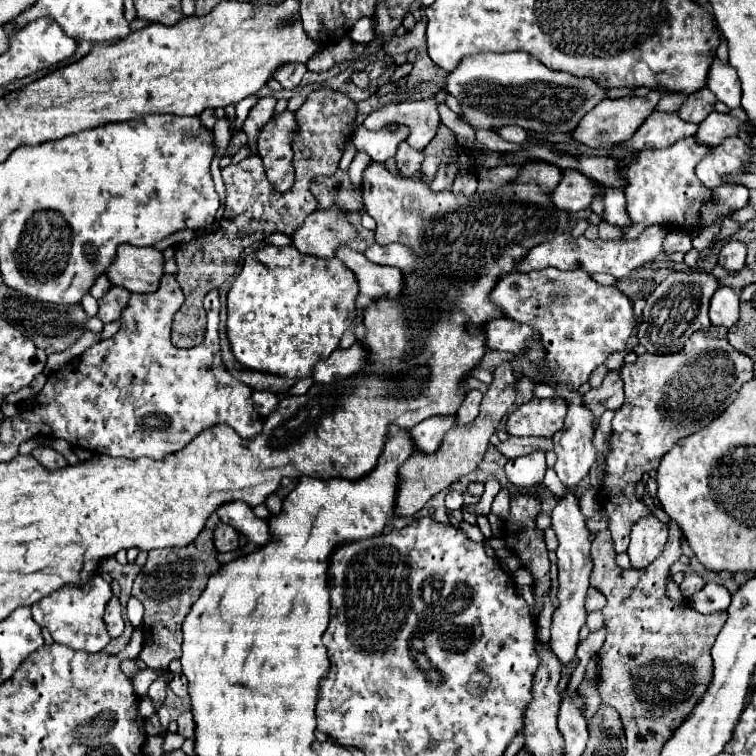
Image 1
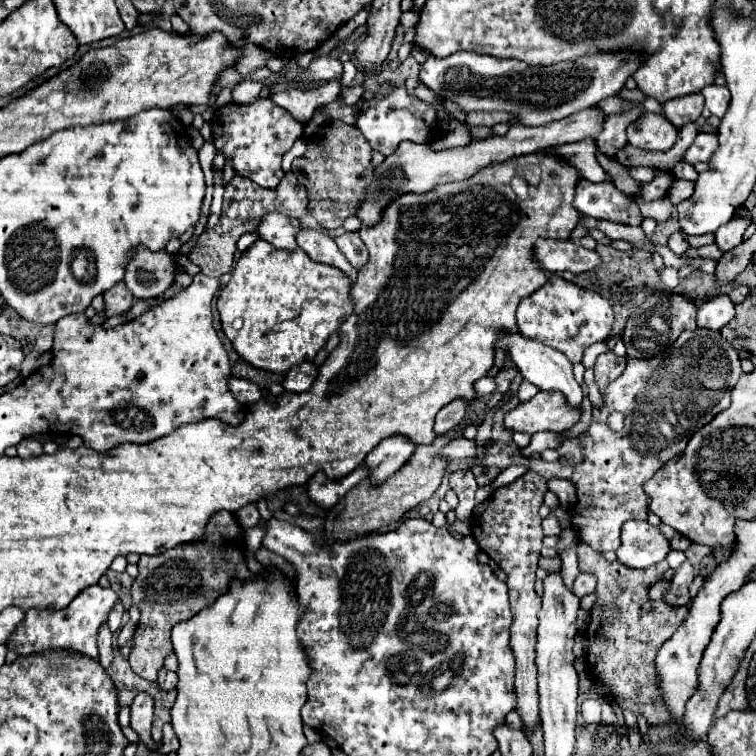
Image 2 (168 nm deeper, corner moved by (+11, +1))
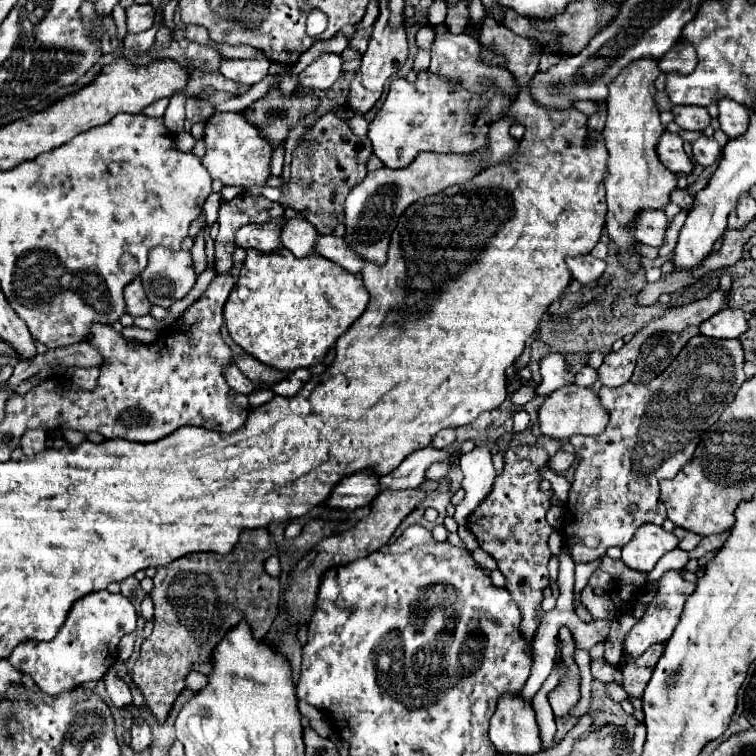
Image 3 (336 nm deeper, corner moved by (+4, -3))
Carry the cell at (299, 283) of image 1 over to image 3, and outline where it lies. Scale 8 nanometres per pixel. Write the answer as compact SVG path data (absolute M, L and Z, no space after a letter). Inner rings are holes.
M287 248L273 254L247 250L239 280L225 304L225 326L247 354L291 372L319 364L335 340L365 312L367 302L363 282L319 254L295 258Z

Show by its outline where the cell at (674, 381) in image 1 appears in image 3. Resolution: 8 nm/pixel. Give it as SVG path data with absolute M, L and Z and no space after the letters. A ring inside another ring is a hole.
M699 334L699 336L691 338L691 340L687 342L687 346L679 352L679 356L673 360L673 364L671 364L663 374L659 374L655 380L651 380L649 384L631 384L631 382L627 382L627 384L619 386L619 388L607 388L607 386L603 386L603 388L599 390L601 404L609 410L609 426L607 426L607 430L605 430L603 434L599 434L599 436L573 436L573 438L569 440L571 444L575 444L575 454L579 454L581 462L579 462L579 466L577 466L577 470L575 470L575 480L573 480L573 484L571 484L571 492L569 492L569 500L567 500L567 512L569 512L573 518L565 518L565 526L561 528L561 534L563 534L563 538L565 538L565 540L563 540L563 546L569 550L571 558L575 560L575 564L595 560L595 558L603 556L603 554L607 552L607 548L611 548L611 546L625 546L627 540L633 538L635 530L637 530L641 524L645 524L645 522L651 522L651 524L663 524L663 522L665 522L667 512L665 512L665 506L663 506L663 502L661 502L661 498L659 498L659 480L663 480L663 478L673 478L673 476L683 468L683 464L687 464L687 462L691 460L691 456L693 456L693 452L695 452L695 448L697 448L697 444L699 444L701 434L703 434L711 424L715 424L715 422L719 420L721 412L727 408L727 404L731 404L731 400L735 398L737 390L739 390L741 384L747 380L747 376L745 376L745 372L743 372L743 362L745 362L745 360L743 360L743 348L741 348L739 340L717 340L717 338L707 338L707 336Z

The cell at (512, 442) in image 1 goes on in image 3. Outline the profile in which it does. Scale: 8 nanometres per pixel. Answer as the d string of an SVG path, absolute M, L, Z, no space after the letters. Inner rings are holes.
M431 446L413 452L391 474L385 474L385 476L379 478L379 492L383 492L383 490L419 488L419 484L425 480L425 470L433 462L441 462L445 458L449 458L449 452L435 450Z

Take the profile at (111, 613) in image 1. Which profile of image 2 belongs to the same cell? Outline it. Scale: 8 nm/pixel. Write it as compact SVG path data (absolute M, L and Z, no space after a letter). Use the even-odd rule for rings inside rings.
M104 624L104 628L100 628L100 632L98 632L98 650L100 650L98 662L104 668L108 668L112 662L112 642L114 642L114 636L112 636L108 624Z

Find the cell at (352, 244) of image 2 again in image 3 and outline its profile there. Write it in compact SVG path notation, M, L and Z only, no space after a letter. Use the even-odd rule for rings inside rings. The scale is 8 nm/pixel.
M319 236L319 254L331 262L337 262L339 266L343 266L355 276L363 268L363 260L347 248L343 238L337 238L337 236Z

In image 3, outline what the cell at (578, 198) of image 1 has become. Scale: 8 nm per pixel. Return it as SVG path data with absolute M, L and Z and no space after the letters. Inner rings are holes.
M645 210L645 212L639 214L637 226L631 228L631 232L635 234L635 238L639 242L649 244L653 248L661 248L667 226L669 226L669 220L667 220L663 210L655 210L655 212Z

